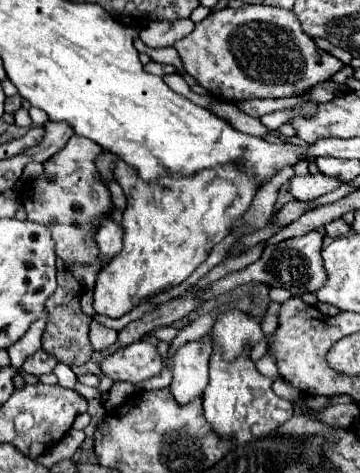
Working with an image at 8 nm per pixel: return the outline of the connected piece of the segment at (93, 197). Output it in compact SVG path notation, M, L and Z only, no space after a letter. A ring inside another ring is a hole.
M72 136L68 144L44 162L44 172L30 182L28 196L22 198L28 220L42 222L50 226L52 238L56 242L56 254L62 258L66 270L86 288L92 290L96 276L102 268L100 248L96 244L96 226L92 222L100 222L112 214L114 202L110 190L100 180L100 172L94 166L96 156L102 152L96 142L80 136Z

